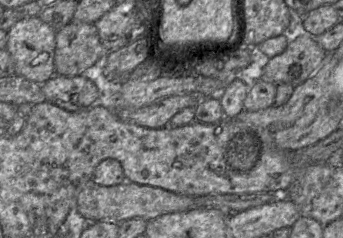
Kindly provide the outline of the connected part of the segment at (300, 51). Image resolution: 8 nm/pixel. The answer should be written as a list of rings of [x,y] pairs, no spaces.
[[[299,28],[288,34],[290,41],[286,49],[281,54],[265,60],[261,79],[295,87],[319,68],[327,52],[317,43],[314,36],[300,31]]]

